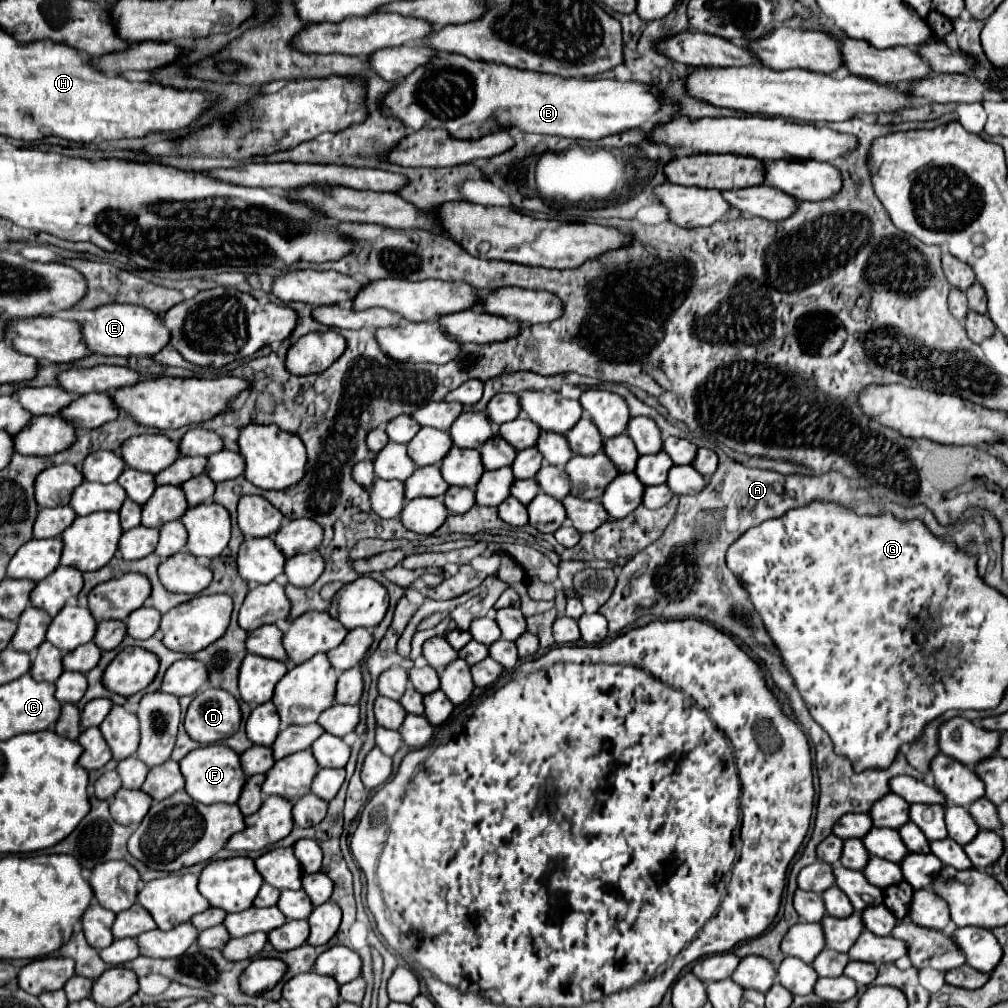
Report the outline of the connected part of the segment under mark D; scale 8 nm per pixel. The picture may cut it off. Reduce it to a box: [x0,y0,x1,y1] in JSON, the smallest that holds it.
[184,688,240,744]

